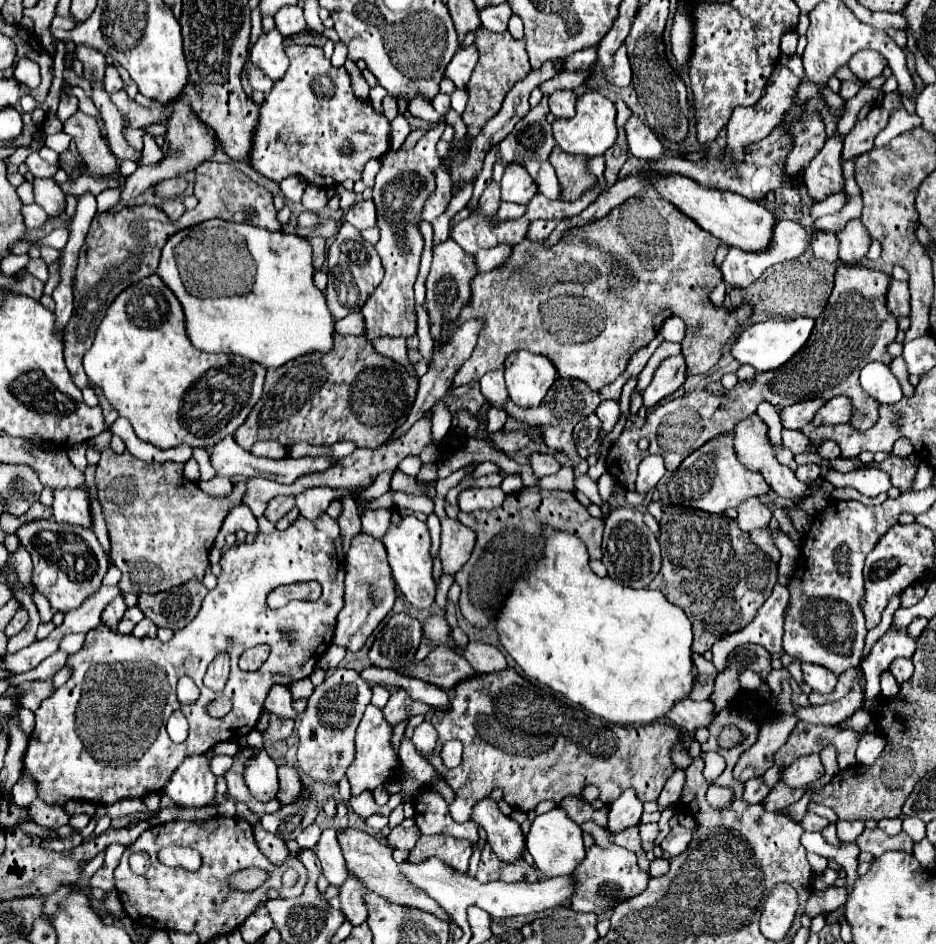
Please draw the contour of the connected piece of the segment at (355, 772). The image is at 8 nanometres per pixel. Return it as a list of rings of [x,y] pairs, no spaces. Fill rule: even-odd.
[[[367,706],[361,724],[357,728],[357,738],[355,738],[355,760],[351,762],[351,766],[347,768],[347,778],[351,784],[351,796],[359,796],[365,790],[375,790],[377,786],[385,784],[387,780],[399,778],[401,776],[401,764],[397,754],[393,752],[389,740],[391,740],[393,728],[385,722],[383,712],[375,706]]]

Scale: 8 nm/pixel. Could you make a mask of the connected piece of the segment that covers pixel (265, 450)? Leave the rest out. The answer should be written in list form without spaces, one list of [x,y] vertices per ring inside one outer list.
[[[269,440],[269,442],[255,442],[251,446],[251,454],[253,456],[263,456],[263,458],[275,458],[275,460],[287,456],[285,454],[285,446],[281,446],[279,442],[273,442],[273,440]]]

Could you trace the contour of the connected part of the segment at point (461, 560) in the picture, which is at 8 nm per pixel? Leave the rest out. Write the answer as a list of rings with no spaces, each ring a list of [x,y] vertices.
[[[455,518],[441,520],[441,548],[439,558],[443,564],[443,574],[453,576],[469,560],[469,554],[475,546],[473,530],[463,526]]]

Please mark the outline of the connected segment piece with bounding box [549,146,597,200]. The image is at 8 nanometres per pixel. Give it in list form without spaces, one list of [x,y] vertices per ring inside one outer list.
[[[559,146],[553,148],[549,162],[553,164],[559,184],[561,184],[561,200],[577,200],[583,190],[591,188],[597,180],[587,170],[587,156],[567,154]]]

